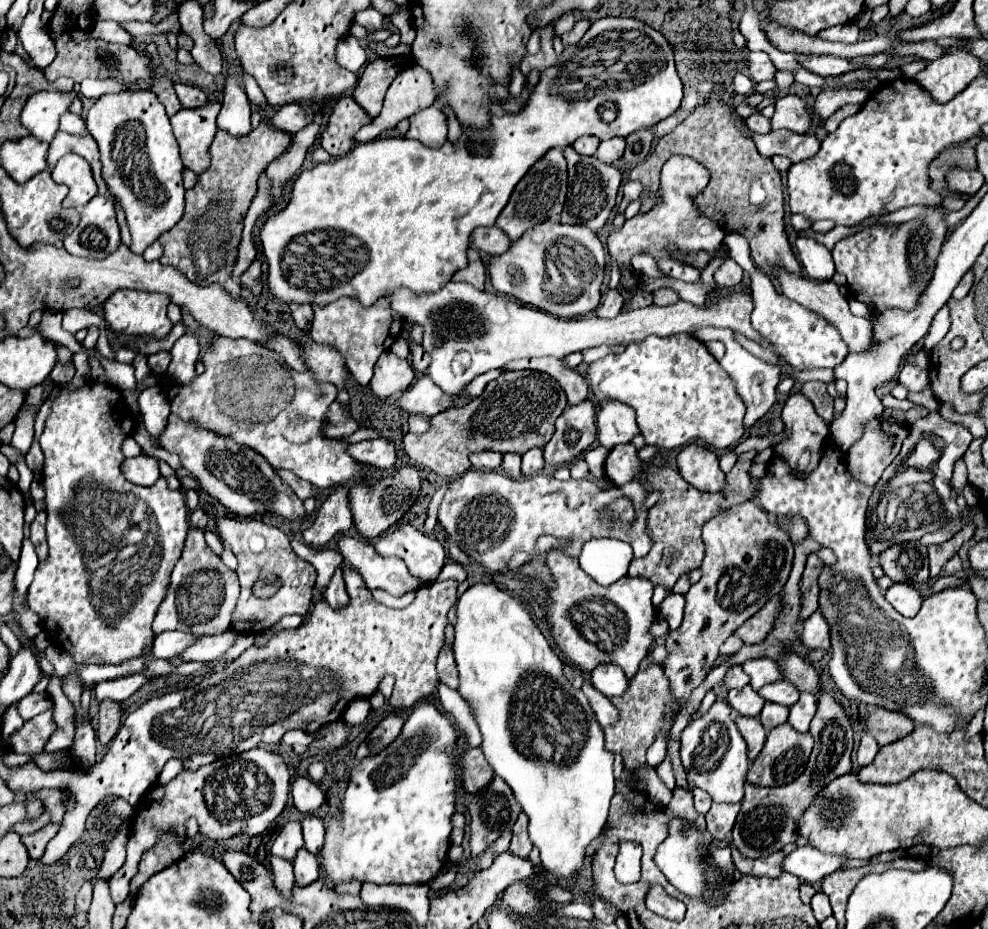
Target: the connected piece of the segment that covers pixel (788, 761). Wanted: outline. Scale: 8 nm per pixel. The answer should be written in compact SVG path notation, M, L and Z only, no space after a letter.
M784 723L784 725L770 731L770 737L766 739L764 749L760 751L760 755L756 757L756 761L748 769L746 781L752 785L760 785L760 787L788 785L794 779L798 779L802 775L802 771L806 769L810 751L812 751L812 735L798 733L790 723Z

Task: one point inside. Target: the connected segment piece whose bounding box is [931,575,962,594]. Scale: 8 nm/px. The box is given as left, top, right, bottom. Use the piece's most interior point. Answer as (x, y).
(948, 580)

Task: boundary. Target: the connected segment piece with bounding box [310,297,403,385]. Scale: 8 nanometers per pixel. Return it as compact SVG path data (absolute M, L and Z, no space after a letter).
M342 297L328 305L312 305L312 311L314 311L312 329L310 329L312 339L336 347L346 359L348 371L354 375L354 379L360 385L368 385L380 353L388 351L390 345L402 332L403 322L394 317L390 303L384 301L384 297L380 297L372 307L362 307L360 301Z

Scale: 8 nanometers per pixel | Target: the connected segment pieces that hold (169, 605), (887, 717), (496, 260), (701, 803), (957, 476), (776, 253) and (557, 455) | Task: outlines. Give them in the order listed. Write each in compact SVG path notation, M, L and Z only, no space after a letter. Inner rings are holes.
M192 527L184 541L182 557L172 571L168 593L156 611L152 629L154 633L164 633L164 631L206 633L208 617L216 617L216 633L224 633L230 627L238 593L240 593L240 585L236 573L228 569L222 563L222 559L206 545L204 531Z
M874 709L866 719L866 731L876 737L878 745L900 741L900 737L906 737L912 733L912 729L914 721L908 721L908 717L902 713L890 713L886 709Z
M544 221L528 229L518 241L512 243L508 235L492 225L474 229L470 243L478 251L496 255L488 261L488 273L494 289L502 295L514 297L524 305L532 305L562 319L586 315L594 311L600 303L600 285L606 269L606 253L596 233L588 227Z
M692 789L692 795L694 795L694 807L696 807L696 811L700 811L702 815L706 815L708 809L710 809L710 805L712 805L712 799L708 797L708 793L704 793L700 789Z
M960 459L960 461L956 463L956 467L954 467L954 475L952 475L950 485L952 485L952 489L954 489L956 493L964 491L964 487L968 485L968 481L966 481L966 465L964 465L962 459Z
M708 101L706 105L696 107L672 133L664 135L658 141L656 149L646 157L646 161L636 165L630 173L630 181L640 181L644 189L650 191L640 207L640 213L648 213L648 209L656 205L656 193L660 189L660 169L664 161L670 159L670 151L672 155L688 155L694 161L702 163L710 173L706 189L696 197L700 213L704 213L704 217L712 217L712 221L716 221L728 233L746 237L754 263L768 275L774 273L776 265L800 273L800 263L792 253L784 229L784 197L780 173L774 169L770 157L760 157L752 137L742 133L736 127L734 119L734 107L724 101ZM756 187L764 193L764 199L756 199L758 193L752 191Z
M588 399L576 407L564 409L564 413L558 417L556 433L544 445L544 461L550 467L562 467L562 465L574 461L576 457L580 457L582 453L586 453L590 449L590 445L594 443L594 439L596 439L596 411L594 411L594 403Z

